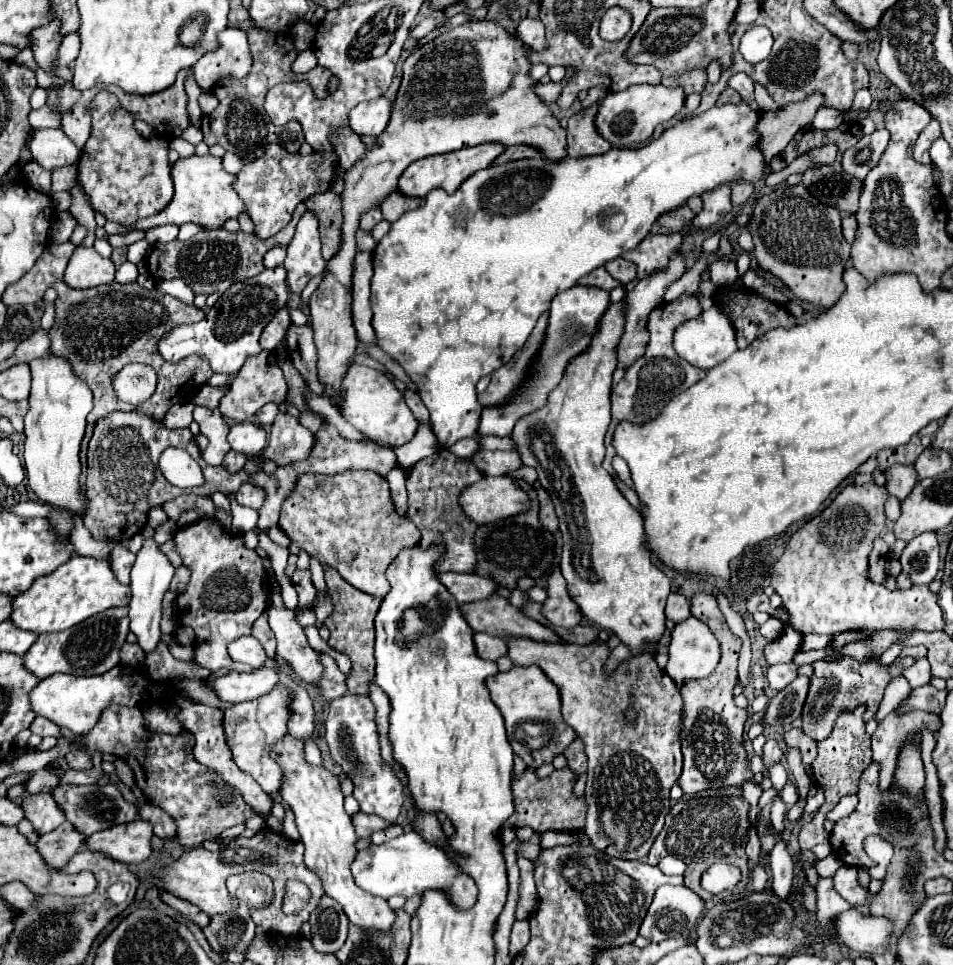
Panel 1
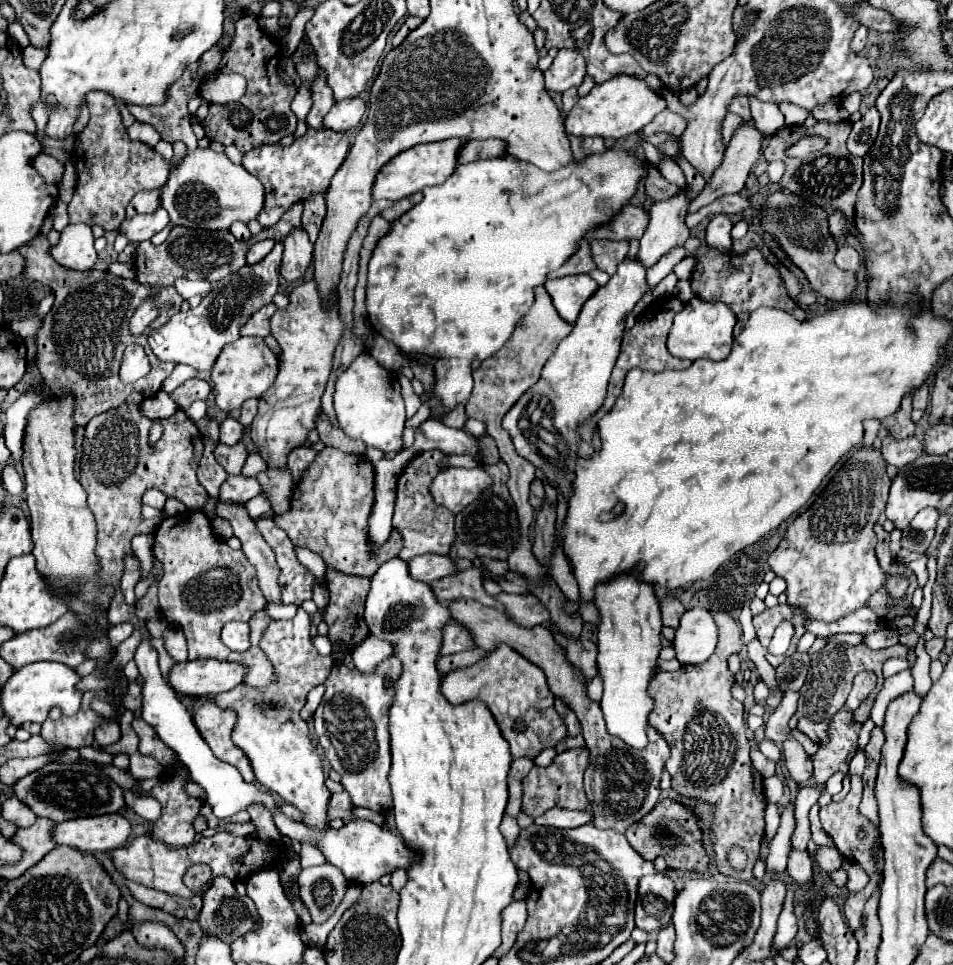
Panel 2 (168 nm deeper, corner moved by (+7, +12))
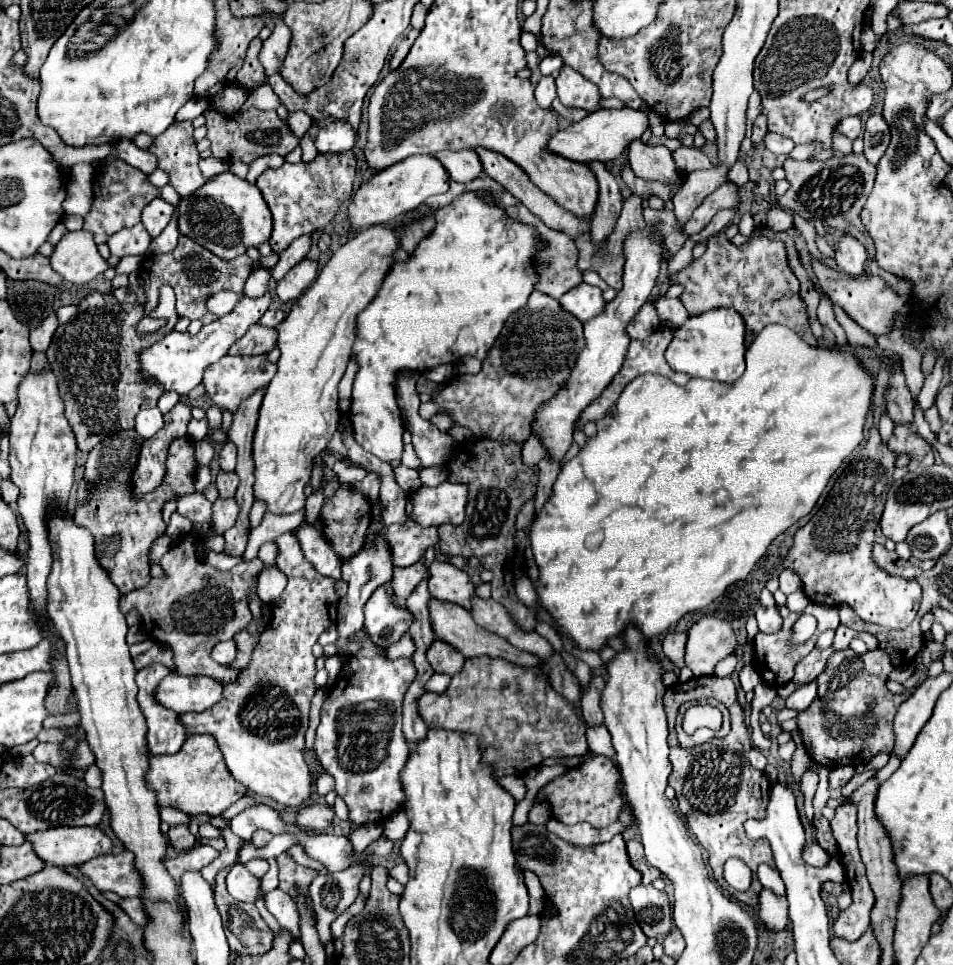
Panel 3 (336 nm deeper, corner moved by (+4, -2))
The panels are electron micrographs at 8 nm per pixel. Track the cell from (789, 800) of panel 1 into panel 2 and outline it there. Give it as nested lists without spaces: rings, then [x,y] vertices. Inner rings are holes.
[[[763,740],[761,746],[759,746],[759,750],[761,750],[769,760],[773,760],[775,764],[779,764],[779,762],[783,760],[783,752],[781,752],[781,748],[779,748],[775,742],[771,742],[771,740]]]

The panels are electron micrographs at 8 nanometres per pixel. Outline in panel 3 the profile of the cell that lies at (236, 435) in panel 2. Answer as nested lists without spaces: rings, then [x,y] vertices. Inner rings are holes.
[[[228,440],[228,442],[222,446],[220,454],[218,454],[218,466],[220,466],[220,470],[222,470],[222,472],[234,472],[236,456],[238,456],[238,450],[236,450],[236,446]]]

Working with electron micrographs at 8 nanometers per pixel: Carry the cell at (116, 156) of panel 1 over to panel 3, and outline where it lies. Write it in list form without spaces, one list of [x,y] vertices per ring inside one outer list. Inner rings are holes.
[[[106,158],[102,172],[96,174],[94,180],[94,202],[90,212],[84,216],[84,230],[94,234],[96,244],[106,242],[114,232],[122,230],[124,226],[134,226],[140,222],[140,214],[144,206],[158,196],[158,190],[146,180],[146,174],[138,168],[132,168],[124,160]]]

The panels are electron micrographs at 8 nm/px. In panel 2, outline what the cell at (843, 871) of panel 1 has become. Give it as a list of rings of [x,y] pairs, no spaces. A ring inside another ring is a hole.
[[[819,846],[815,860],[817,860],[819,868],[821,868],[825,874],[831,874],[831,872],[835,872],[835,870],[841,868],[843,856],[839,856],[837,848],[833,848],[833,846]]]

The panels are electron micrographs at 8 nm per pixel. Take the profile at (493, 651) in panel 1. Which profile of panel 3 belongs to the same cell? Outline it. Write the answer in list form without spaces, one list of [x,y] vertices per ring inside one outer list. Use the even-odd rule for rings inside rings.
[[[440,640],[432,642],[432,646],[426,652],[426,660],[434,668],[434,672],[448,674],[448,676],[458,674],[464,666],[464,656]]]

